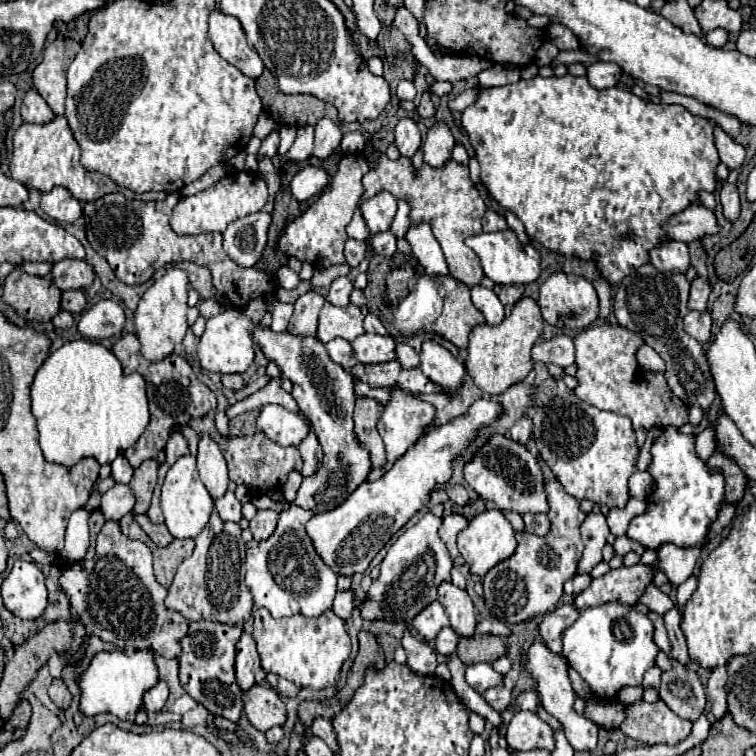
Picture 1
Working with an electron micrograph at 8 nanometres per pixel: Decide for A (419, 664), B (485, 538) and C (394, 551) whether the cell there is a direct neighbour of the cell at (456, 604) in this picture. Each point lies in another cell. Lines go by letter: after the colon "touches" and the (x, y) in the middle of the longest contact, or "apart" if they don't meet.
A: apart
B: apart
C: touches (438, 585)

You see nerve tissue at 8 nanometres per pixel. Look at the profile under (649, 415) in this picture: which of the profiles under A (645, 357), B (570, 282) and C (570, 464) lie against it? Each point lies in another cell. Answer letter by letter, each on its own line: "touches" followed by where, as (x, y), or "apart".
A: touches (642, 366)
B: touches (587, 326)
C: touches (606, 410)

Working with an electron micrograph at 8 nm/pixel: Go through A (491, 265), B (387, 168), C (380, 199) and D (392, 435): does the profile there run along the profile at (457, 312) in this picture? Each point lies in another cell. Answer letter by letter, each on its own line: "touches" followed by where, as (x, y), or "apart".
A: apart
B: touches (459, 280)
C: apart
D: apart

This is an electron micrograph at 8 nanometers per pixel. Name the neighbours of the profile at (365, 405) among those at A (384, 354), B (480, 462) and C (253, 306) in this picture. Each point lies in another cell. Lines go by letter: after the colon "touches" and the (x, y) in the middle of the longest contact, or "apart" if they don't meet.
A: apart
B: apart
C: touches (358, 438)

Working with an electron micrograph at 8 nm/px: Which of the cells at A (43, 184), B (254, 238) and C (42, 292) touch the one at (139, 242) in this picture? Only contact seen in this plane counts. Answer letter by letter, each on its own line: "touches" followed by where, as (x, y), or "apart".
A: touches (94, 199)
B: touches (230, 258)
C: apart

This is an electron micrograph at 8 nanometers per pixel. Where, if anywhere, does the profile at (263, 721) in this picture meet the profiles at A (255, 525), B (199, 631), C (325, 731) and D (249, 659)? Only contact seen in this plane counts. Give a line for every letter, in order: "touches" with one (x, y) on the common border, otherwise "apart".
A: apart
B: touches (243, 702)
C: apart
D: touches (251, 686)

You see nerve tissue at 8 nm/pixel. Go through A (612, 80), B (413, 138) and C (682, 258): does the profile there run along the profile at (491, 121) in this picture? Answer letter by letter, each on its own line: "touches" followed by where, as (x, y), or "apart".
A: touches (599, 88)
B: apart
C: touches (654, 246)

